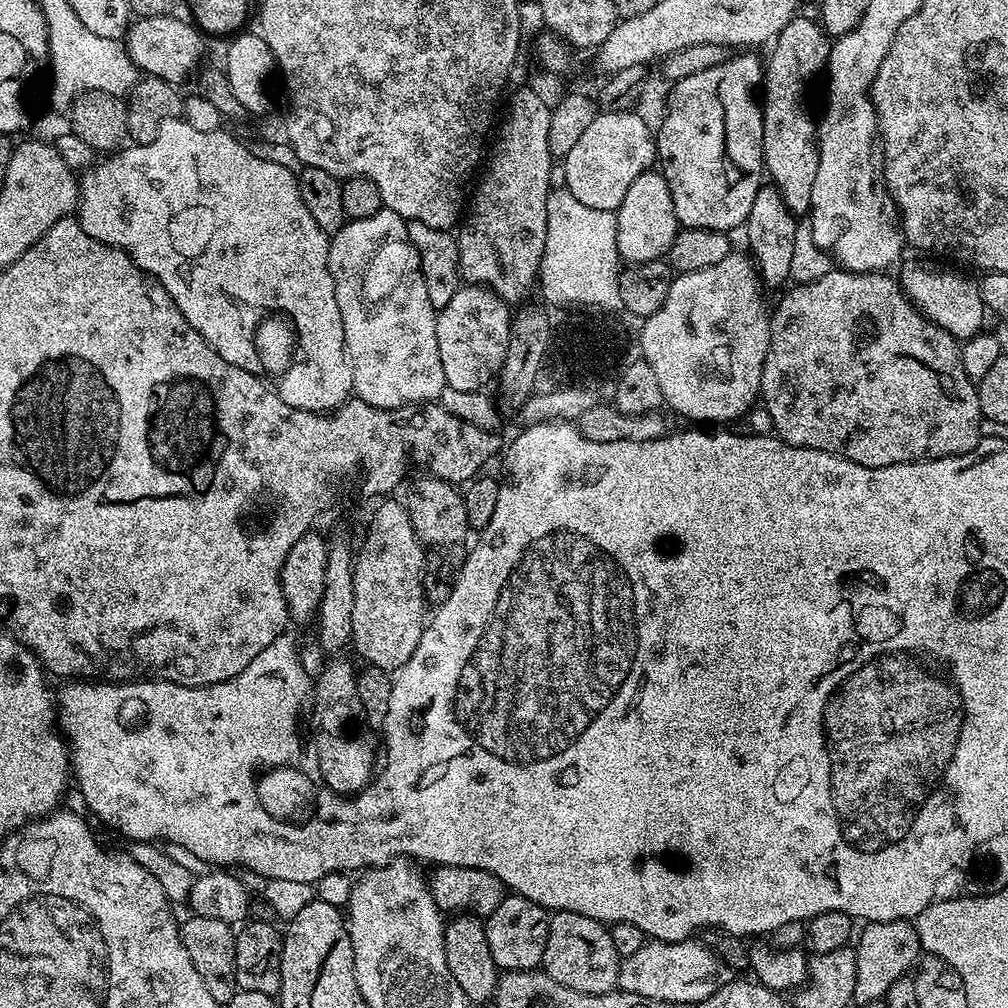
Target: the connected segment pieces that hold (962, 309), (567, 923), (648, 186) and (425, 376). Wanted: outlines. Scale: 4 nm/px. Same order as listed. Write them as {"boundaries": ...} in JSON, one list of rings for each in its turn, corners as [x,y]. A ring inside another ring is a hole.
{"boundaries":[[[[905,259],[899,265],[900,289],[908,295],[909,300],[919,308],[926,319],[933,320],[942,330],[955,336],[957,341],[963,342],[980,334],[985,327],[983,324],[986,309],[982,302],[979,283],[960,272],[955,272],[952,268],[939,268],[938,265],[931,264],[936,263],[931,259],[920,259],[924,260]]],[[[552,912],[542,970],[554,978],[554,982],[582,994],[606,994],[613,991],[622,958],[618,950],[614,950],[614,938],[610,938],[608,930],[609,925],[594,918],[586,918],[586,914]]],[[[649,170],[638,174],[626,190],[616,214],[616,248],[621,261],[641,264],[667,257],[668,248],[674,242],[678,231],[678,221],[674,214],[674,200],[670,198],[670,188],[659,170]]],[[[381,206],[370,218],[348,220],[337,232],[331,233],[328,265],[334,278],[334,294],[338,298],[338,314],[342,314],[344,353],[352,372],[355,399],[375,408],[420,406],[423,400],[436,400],[446,385],[438,358],[436,313],[426,294],[420,259],[408,241],[408,224],[389,208]]]]}

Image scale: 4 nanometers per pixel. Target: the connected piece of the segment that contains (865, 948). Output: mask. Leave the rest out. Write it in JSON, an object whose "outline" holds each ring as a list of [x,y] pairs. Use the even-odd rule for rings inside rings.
{"outline":[[[874,922],[873,924],[865,923],[861,928],[864,929],[861,932],[859,929],[854,940],[858,974],[854,978],[852,1004],[856,1006],[883,1000],[886,990],[890,990],[891,984],[898,982],[898,978],[909,975],[917,967],[922,956],[915,923],[905,923],[898,927],[896,922]],[[896,930],[897,932],[893,936],[887,936],[884,933]]]}

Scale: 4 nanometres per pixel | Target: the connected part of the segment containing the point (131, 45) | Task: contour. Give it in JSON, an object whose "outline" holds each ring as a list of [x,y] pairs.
{"outline":[[[146,16],[135,19],[124,35],[128,57],[145,75],[162,78],[168,84],[180,86],[195,68],[204,48],[203,35],[195,25],[177,16]]]}

